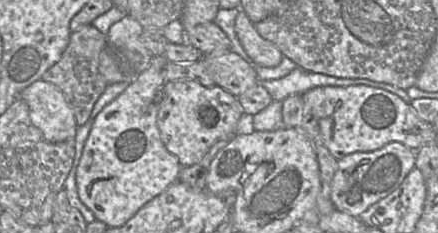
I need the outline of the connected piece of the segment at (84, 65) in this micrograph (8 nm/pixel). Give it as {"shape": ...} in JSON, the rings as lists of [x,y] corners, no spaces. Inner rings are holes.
{"shape":[[[92,25],[83,26],[71,33],[60,60],[41,77],[41,80],[56,85],[63,92],[79,127],[89,120],[96,101],[108,85],[99,72],[100,54],[106,47],[106,35]]]}

